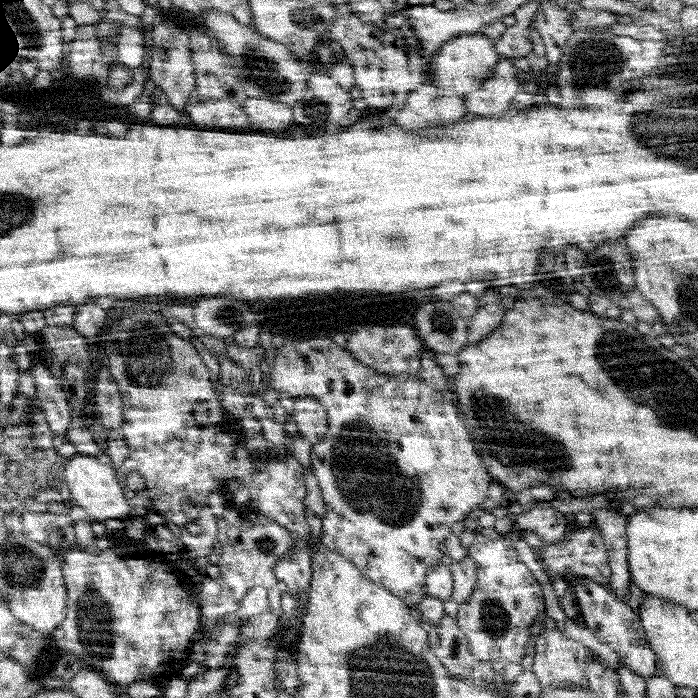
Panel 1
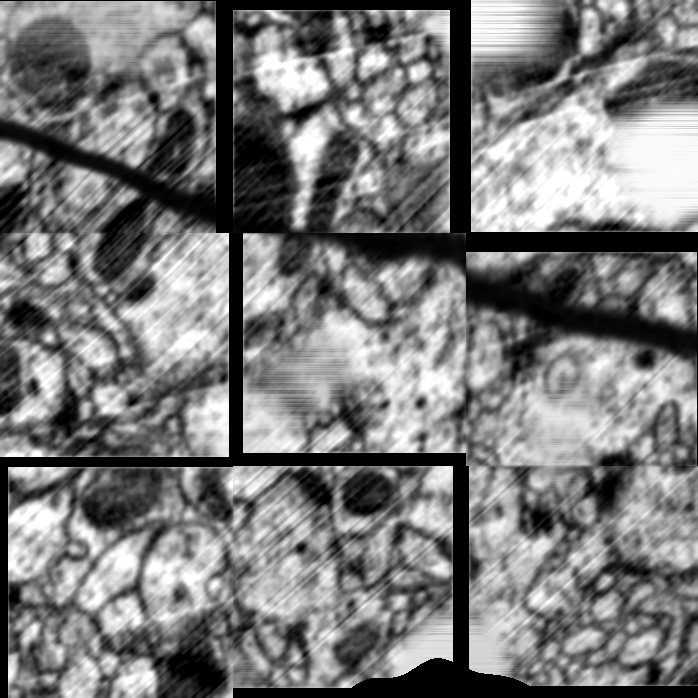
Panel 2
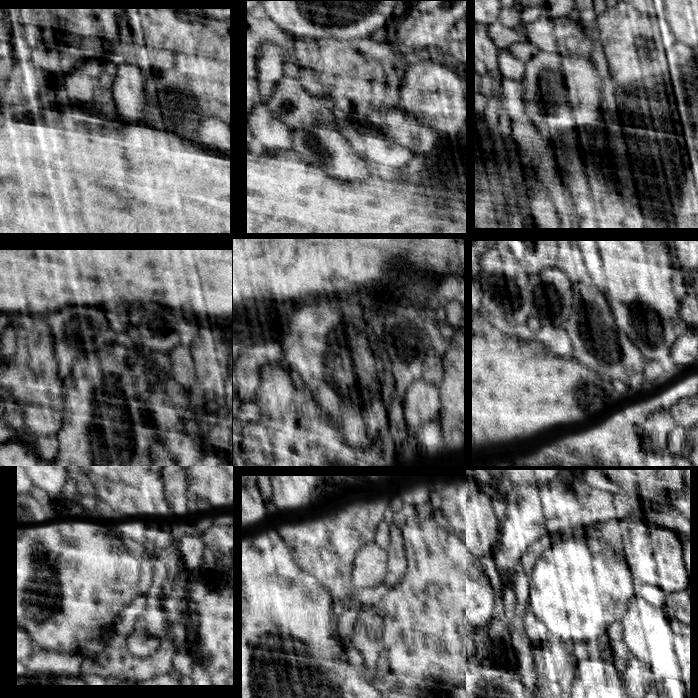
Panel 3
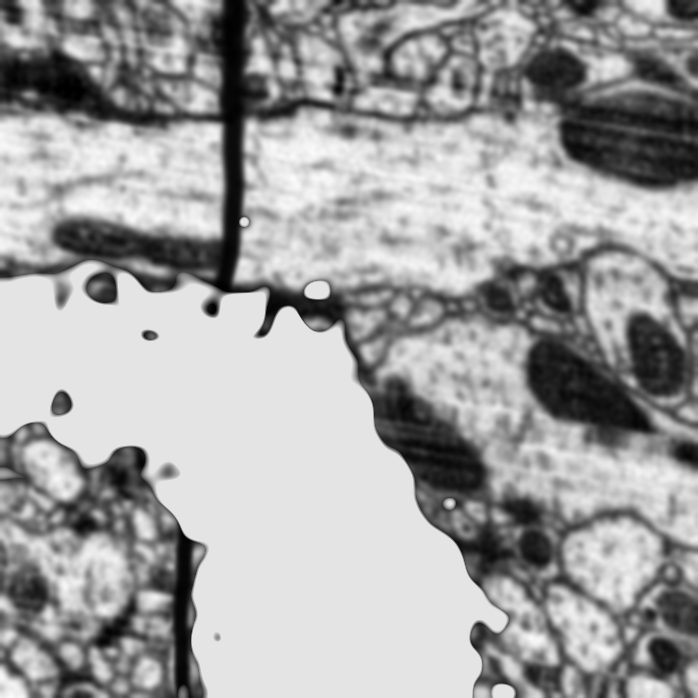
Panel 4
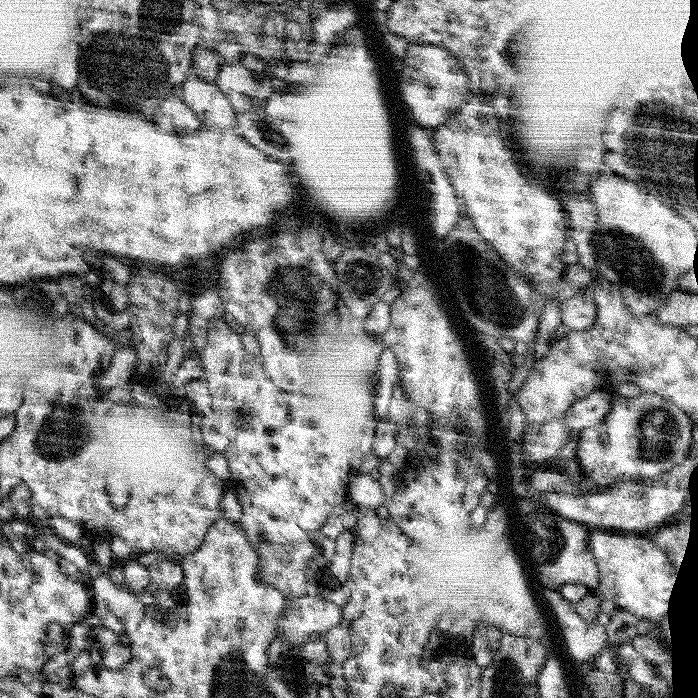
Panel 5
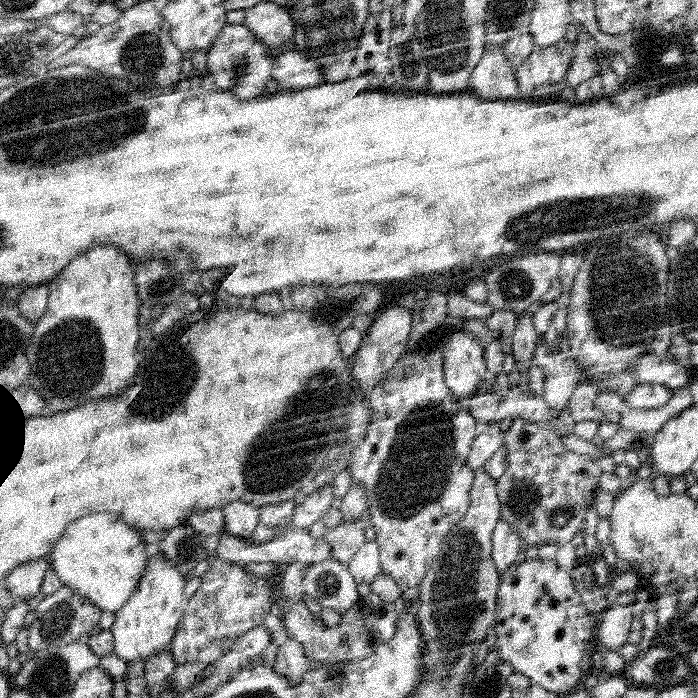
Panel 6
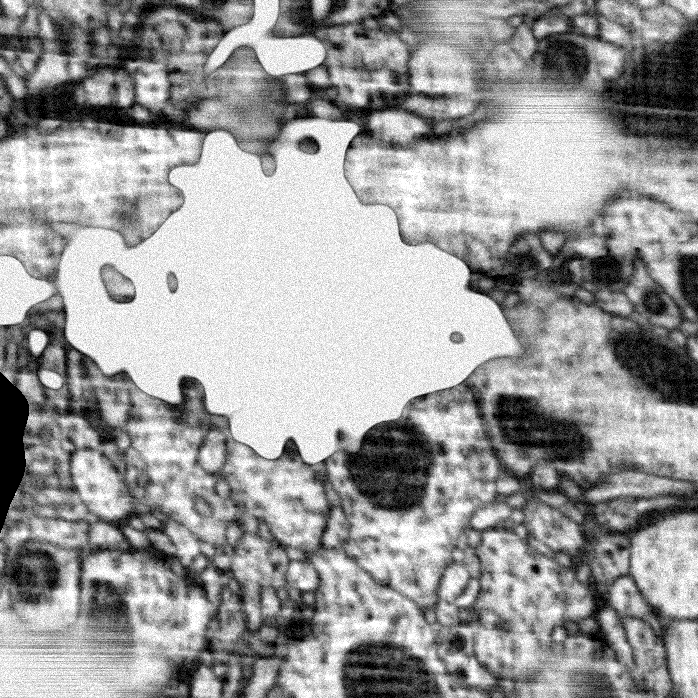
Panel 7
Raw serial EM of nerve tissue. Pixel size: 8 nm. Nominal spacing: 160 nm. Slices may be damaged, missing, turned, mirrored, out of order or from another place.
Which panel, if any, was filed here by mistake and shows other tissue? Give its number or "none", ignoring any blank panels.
none

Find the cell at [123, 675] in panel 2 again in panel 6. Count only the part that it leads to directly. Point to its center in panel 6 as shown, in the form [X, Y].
[143, 626]

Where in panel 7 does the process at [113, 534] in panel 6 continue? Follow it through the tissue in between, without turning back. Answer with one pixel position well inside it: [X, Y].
[685, 564]

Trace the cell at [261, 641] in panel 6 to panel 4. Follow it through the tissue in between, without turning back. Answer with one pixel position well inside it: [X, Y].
[518, 675]

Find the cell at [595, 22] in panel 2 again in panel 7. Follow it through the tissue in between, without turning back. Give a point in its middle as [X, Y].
[153, 86]

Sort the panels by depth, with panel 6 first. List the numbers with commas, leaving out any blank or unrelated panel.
6, 4, 1, 7, 3, 5, 2

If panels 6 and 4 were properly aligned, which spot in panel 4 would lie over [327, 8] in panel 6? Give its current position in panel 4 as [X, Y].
[362, 36]

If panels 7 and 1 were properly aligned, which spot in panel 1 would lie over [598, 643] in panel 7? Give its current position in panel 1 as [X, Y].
[587, 645]

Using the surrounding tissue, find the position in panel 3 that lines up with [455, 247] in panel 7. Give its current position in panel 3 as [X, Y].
[428, 272]

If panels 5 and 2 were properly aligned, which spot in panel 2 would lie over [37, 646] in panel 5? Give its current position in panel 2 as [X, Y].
[665, 542]

